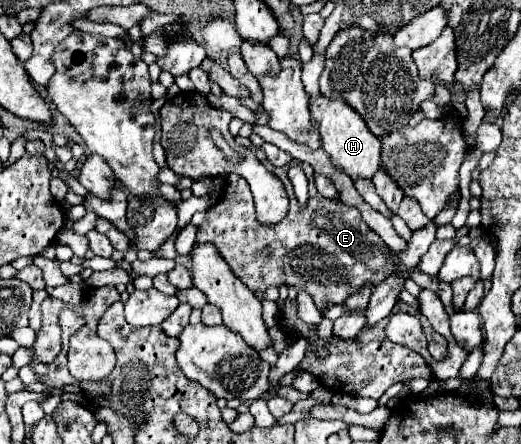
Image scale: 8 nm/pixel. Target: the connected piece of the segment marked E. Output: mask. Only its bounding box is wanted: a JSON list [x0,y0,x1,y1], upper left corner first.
[196,144,394,312]

